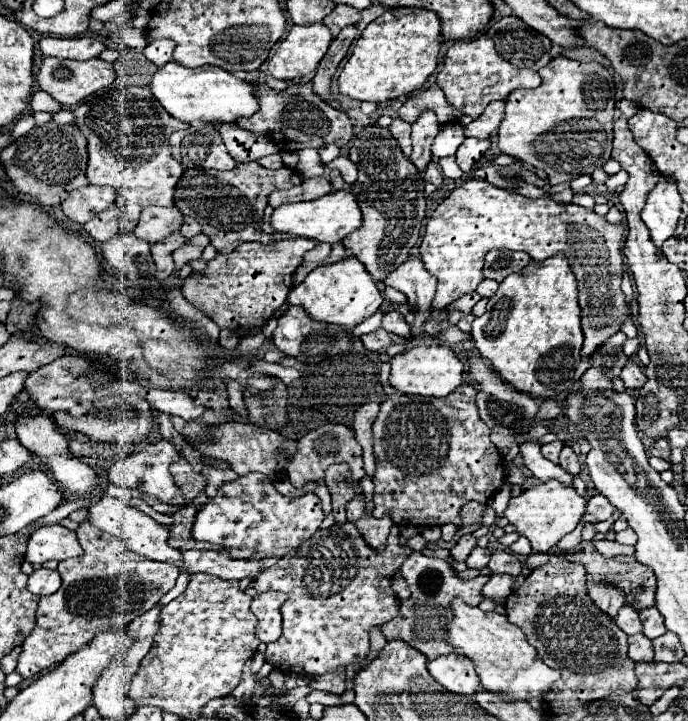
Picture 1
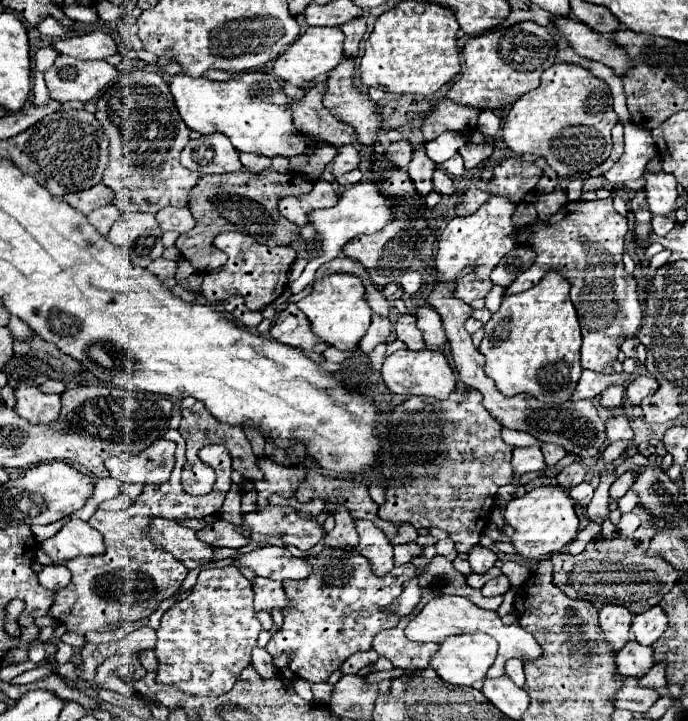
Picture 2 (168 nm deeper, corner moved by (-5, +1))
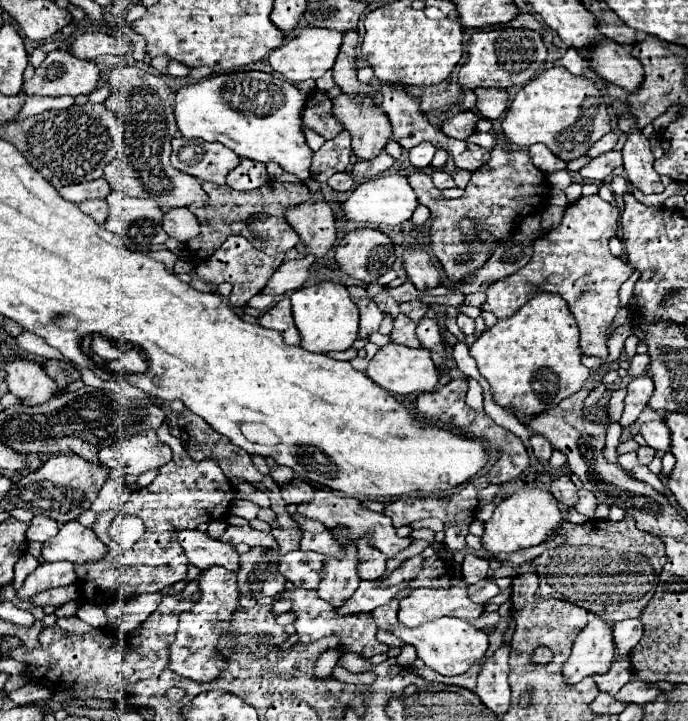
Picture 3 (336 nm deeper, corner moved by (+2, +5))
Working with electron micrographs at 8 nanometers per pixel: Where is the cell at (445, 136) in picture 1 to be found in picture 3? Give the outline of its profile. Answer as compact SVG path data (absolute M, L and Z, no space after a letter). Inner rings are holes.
M421 142L421 144L417 144L415 148L409 150L409 160L411 160L411 164L413 164L415 168L427 168L427 166L431 164L431 160L433 160L435 150L437 150L437 148L435 148L433 144Z

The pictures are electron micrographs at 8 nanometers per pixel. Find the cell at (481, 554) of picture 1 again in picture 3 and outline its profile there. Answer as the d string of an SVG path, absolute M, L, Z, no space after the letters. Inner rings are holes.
M473 552L465 554L463 560L463 580L467 584L477 584L479 580L483 580L489 572L489 560L475 556Z

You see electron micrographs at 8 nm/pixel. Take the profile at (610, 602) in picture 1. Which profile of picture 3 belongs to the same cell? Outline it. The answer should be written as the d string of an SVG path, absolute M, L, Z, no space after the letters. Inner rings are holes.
M593 616L593 620L575 638L571 656L563 666L565 682L577 684L585 676L607 672L615 650L613 626L601 616Z

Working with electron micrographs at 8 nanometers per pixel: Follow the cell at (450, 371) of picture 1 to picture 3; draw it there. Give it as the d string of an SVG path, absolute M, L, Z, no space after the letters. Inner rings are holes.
M387 344L377 350L371 358L369 368L365 372L375 384L395 394L411 394L411 392L433 392L439 382L439 370L435 368L429 350L425 348L407 348L399 344Z

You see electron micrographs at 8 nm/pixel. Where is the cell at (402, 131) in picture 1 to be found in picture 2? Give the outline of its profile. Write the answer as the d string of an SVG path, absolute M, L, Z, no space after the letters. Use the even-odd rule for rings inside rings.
M406 140L394 142L384 150L384 160L396 168L406 168L412 158L412 146Z

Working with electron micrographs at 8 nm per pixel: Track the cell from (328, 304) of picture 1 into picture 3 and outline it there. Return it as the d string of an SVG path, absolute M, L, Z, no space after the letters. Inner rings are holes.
M319 282L315 286L293 290L289 296L293 304L295 326L301 334L301 346L309 352L347 350L359 332L359 308L351 300L347 288L337 282Z

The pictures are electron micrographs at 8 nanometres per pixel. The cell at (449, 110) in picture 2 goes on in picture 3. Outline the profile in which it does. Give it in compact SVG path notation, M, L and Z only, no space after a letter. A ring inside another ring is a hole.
M463 110L463 112L457 112L453 114L451 118L443 120L441 122L441 130L451 136L451 138L457 138L457 140L465 140L469 136L469 132L475 132L475 124L477 124L479 116L471 110Z

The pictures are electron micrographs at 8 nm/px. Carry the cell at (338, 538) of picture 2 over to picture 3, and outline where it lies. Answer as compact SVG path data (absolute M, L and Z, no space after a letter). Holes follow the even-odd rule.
M341 526L329 528L329 532L341 544L343 558L325 556L323 578L319 582L317 594L323 600L329 600L329 604L343 606L343 602L351 598L351 594L357 590L357 586L361 582L361 578L357 576L357 566L359 566L357 542L347 542L347 538L345 538L347 530Z

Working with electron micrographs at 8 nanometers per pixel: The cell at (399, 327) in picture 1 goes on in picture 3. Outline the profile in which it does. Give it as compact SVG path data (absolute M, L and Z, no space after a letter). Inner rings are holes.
M399 314L395 318L391 340L395 344L403 344L403 346L409 346L409 348L419 348L419 340L415 336L415 322L409 320L405 314Z

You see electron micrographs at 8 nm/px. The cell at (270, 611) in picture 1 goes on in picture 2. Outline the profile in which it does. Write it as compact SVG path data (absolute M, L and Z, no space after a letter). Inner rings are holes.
M254 576L252 590L254 590L254 608L256 610L272 610L272 608L282 610L288 606L288 598L284 594L282 582Z

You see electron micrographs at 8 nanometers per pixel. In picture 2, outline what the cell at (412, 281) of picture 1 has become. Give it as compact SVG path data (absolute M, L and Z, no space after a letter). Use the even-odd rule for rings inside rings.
M420 308L418 312L418 328L424 336L426 346L442 348L446 344L446 334L442 328L442 320L434 308Z

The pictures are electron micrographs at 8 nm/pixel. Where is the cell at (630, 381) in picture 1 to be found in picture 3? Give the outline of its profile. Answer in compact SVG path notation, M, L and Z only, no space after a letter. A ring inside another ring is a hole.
M637 376L637 378L633 378L631 382L629 382L629 386L627 386L627 396L625 396L625 410L623 410L623 416L621 416L621 420L619 420L619 424L623 426L623 428L627 428L629 424L633 424L637 418L639 418L639 414L641 414L641 410L647 406L647 402L649 402L649 398L651 398L651 394L653 394L653 380L649 378L649 376Z

